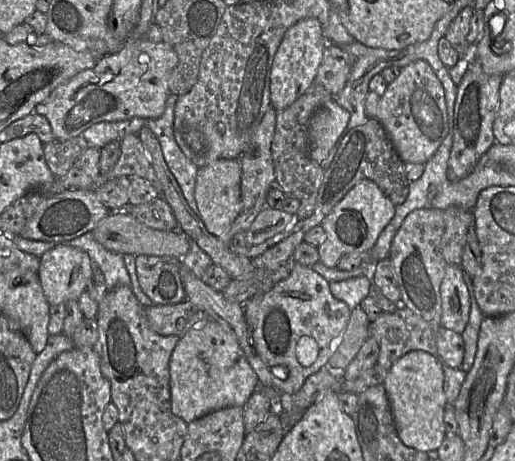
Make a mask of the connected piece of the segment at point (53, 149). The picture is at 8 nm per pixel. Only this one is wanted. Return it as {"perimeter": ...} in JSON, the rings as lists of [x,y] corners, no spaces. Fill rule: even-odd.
{"perimeter":[[[81,135],[65,141],[55,140],[44,143],[44,158],[53,176],[56,178],[65,176],[87,146],[87,142]]]}

